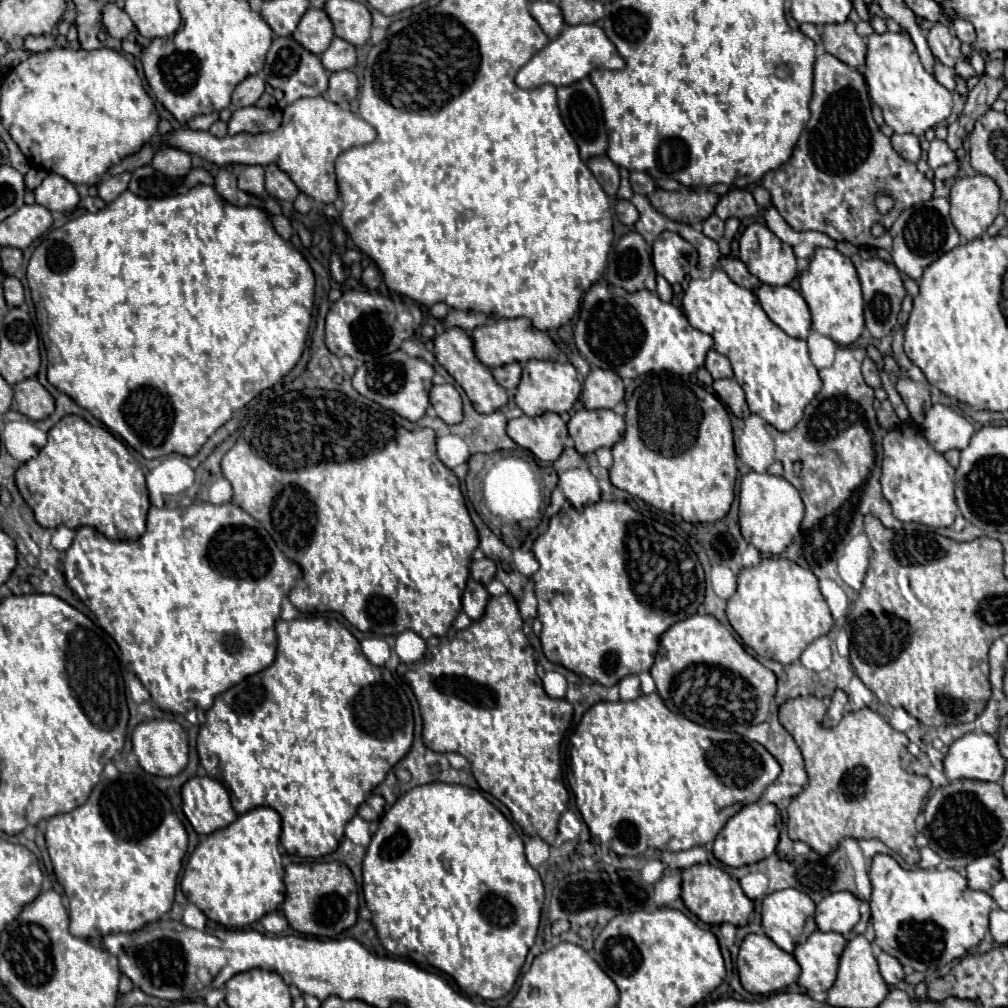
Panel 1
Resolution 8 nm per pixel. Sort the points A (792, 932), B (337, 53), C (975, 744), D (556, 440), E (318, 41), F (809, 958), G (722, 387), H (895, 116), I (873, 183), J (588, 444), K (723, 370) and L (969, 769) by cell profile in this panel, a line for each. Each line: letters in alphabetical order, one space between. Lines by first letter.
A
B
C L
D
E
F
G
H
I
J
K

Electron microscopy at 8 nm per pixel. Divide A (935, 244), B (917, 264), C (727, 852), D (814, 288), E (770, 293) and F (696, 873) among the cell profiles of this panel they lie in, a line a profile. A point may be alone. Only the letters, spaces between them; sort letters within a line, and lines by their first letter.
A B
C
D
E
F

